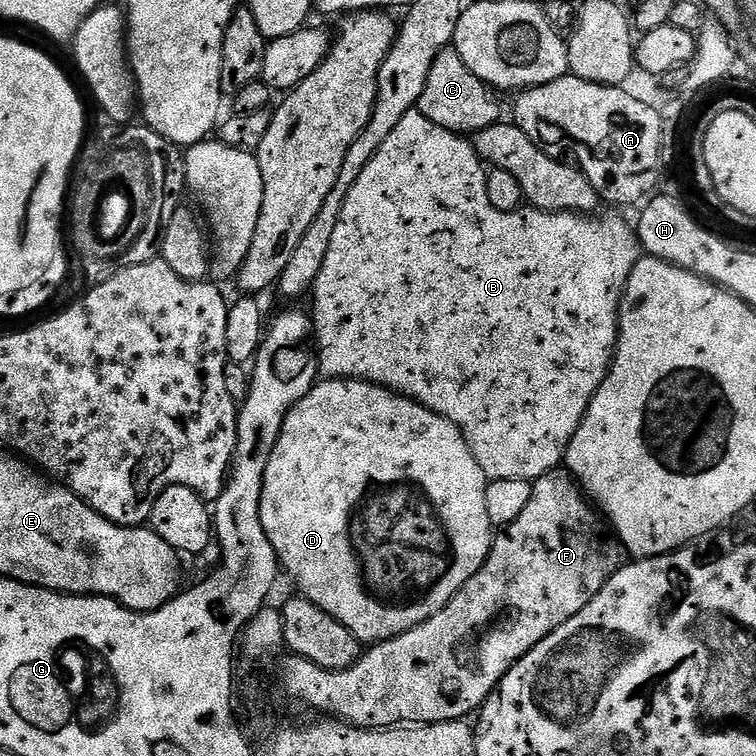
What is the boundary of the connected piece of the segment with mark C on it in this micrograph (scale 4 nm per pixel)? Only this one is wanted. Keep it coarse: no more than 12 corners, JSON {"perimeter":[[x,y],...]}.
{"perimeter":[[455,47],[434,58],[418,111],[457,134],[501,123],[497,93]]}

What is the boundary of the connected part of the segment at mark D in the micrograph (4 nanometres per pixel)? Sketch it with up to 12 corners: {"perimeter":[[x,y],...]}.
{"perimeter":[[324,378],[260,517],[365,645],[425,624],[494,539],[458,426]]}

